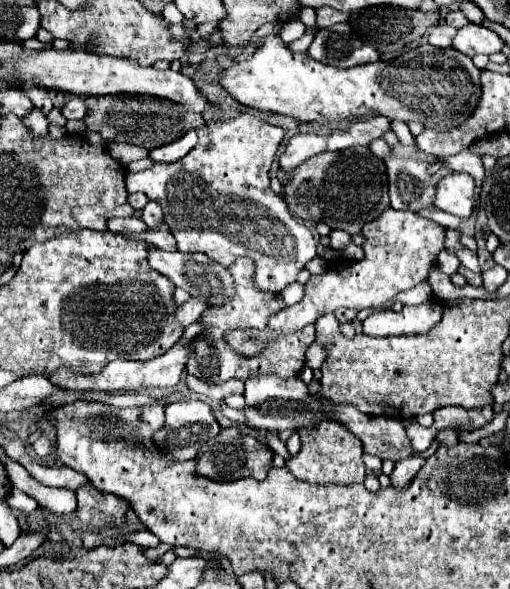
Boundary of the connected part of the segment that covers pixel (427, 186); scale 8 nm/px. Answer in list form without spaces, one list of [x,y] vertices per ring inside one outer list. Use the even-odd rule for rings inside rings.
[[[397,144],[393,146],[393,156],[385,160],[387,176],[389,176],[389,196],[391,206],[397,210],[417,212],[421,208],[433,206],[435,182],[427,168],[431,164],[413,158],[413,146]]]

